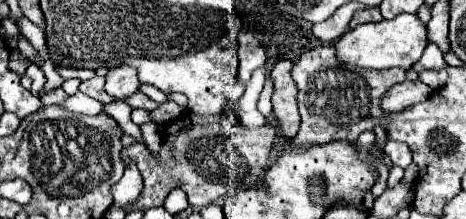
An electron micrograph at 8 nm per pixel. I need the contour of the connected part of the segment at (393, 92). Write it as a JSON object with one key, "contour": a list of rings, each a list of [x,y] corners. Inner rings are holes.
{"contour":[[[403,81],[393,85],[381,99],[381,109],[385,115],[395,115],[415,103],[427,101],[431,89],[421,81]]]}

